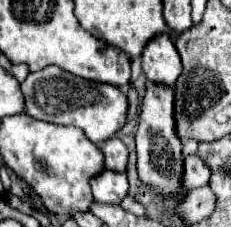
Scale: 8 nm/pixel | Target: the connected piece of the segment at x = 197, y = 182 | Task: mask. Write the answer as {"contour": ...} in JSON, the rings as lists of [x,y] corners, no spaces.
{"contour":[[[198,156],[184,158],[184,172],[182,172],[182,188],[184,190],[206,186],[208,178],[210,178],[210,170],[204,164],[204,160],[200,160]]]}

